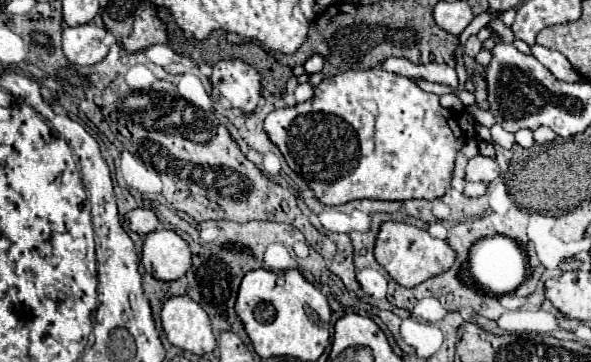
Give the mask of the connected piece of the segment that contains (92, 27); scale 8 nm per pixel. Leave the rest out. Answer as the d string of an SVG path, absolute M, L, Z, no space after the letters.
M85 23L77 27L63 29L63 53L75 65L95 65L109 53L109 47L103 43L105 29L95 23Z

